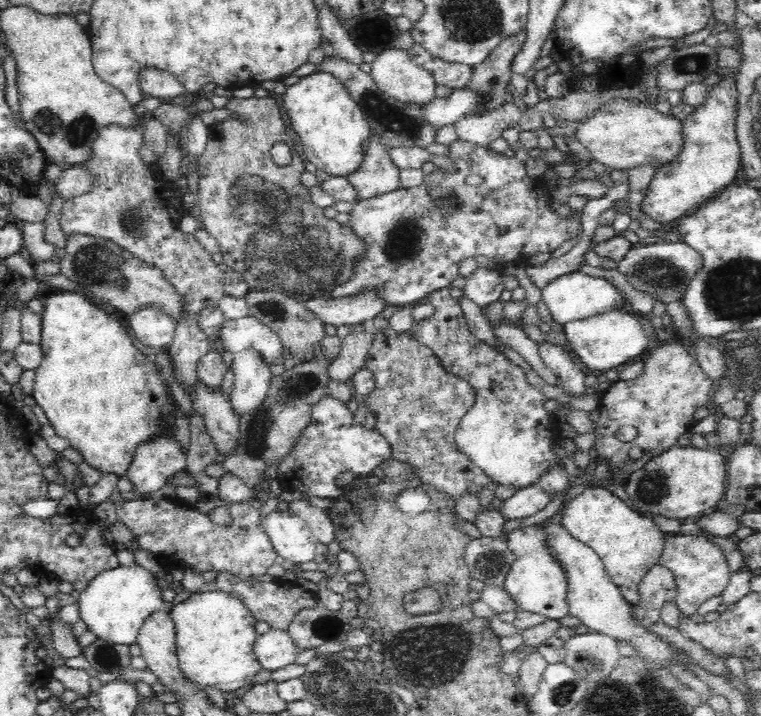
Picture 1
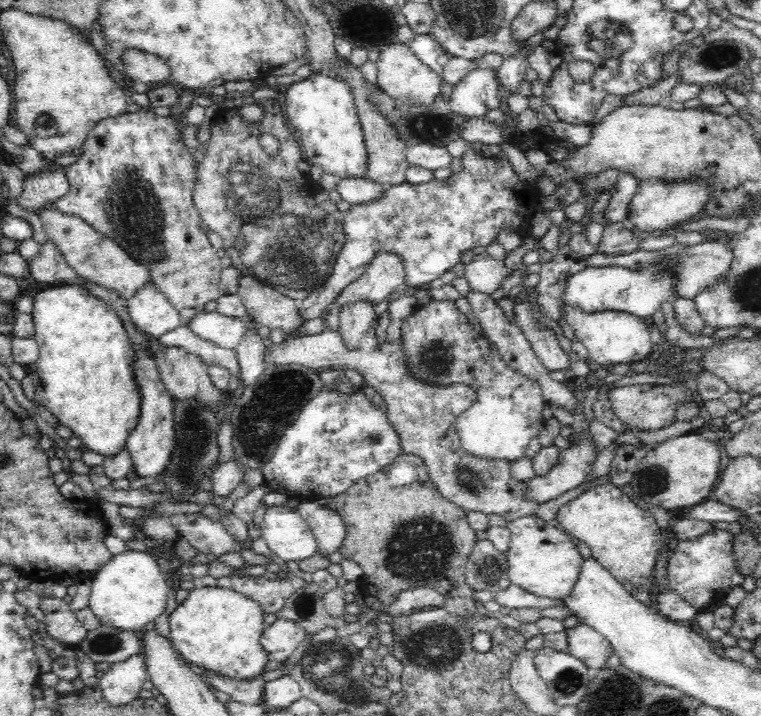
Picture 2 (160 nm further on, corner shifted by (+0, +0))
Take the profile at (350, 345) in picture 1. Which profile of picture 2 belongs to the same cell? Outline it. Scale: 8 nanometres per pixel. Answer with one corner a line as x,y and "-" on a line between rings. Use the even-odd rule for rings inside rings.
356,302
350,308
344,308
339,317
338,332
342,335
343,341
348,350
358,350
362,338
366,336
368,330
375,327
376,314
374,306
367,302

